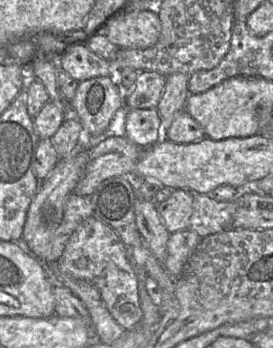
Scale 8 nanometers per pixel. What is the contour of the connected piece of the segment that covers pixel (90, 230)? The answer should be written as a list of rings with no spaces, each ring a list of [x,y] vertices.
[[[94,215],[86,218],[70,235],[57,261],[64,273],[87,281],[100,292],[103,303],[114,320],[124,329],[137,327],[142,319],[138,277],[128,258],[128,250],[114,229]]]

